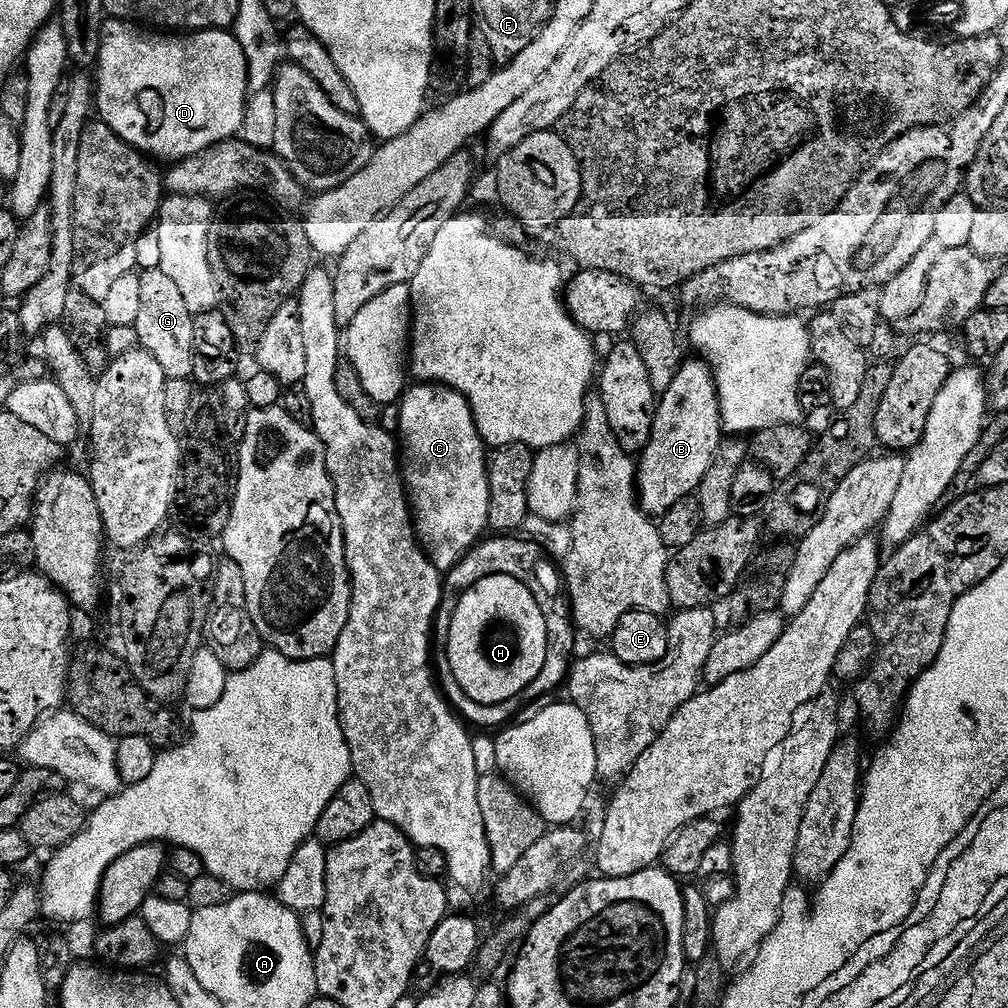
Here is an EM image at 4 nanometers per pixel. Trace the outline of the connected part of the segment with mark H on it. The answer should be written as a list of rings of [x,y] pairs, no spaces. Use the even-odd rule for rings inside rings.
[[[491,576],[490,578],[482,578],[482,582],[478,582],[470,590],[459,593],[456,609],[452,612],[452,621],[448,624],[448,668],[452,671],[452,676],[456,679],[455,687],[466,693],[470,698],[474,698],[474,702],[478,702],[481,706],[489,704],[501,704],[507,700],[514,700],[523,697],[524,691],[531,689],[537,678],[544,673],[544,667],[548,661],[548,627],[546,626],[546,613],[542,607],[541,601],[538,599],[537,593],[525,581],[514,578],[513,576]]]

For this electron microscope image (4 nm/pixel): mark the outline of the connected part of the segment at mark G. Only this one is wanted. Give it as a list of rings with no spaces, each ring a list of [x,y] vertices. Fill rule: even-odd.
[[[149,268],[139,273],[140,281],[142,282],[142,310],[138,310],[138,322],[134,325],[138,338],[140,339],[139,347],[150,353],[154,358],[158,358],[158,366],[162,366],[162,370],[168,375],[169,380],[187,380],[192,374],[192,363],[196,357],[196,351],[194,350],[194,314],[190,310],[190,306],[186,306],[186,298],[182,298],[182,294],[178,290],[178,286],[162,269]]]

